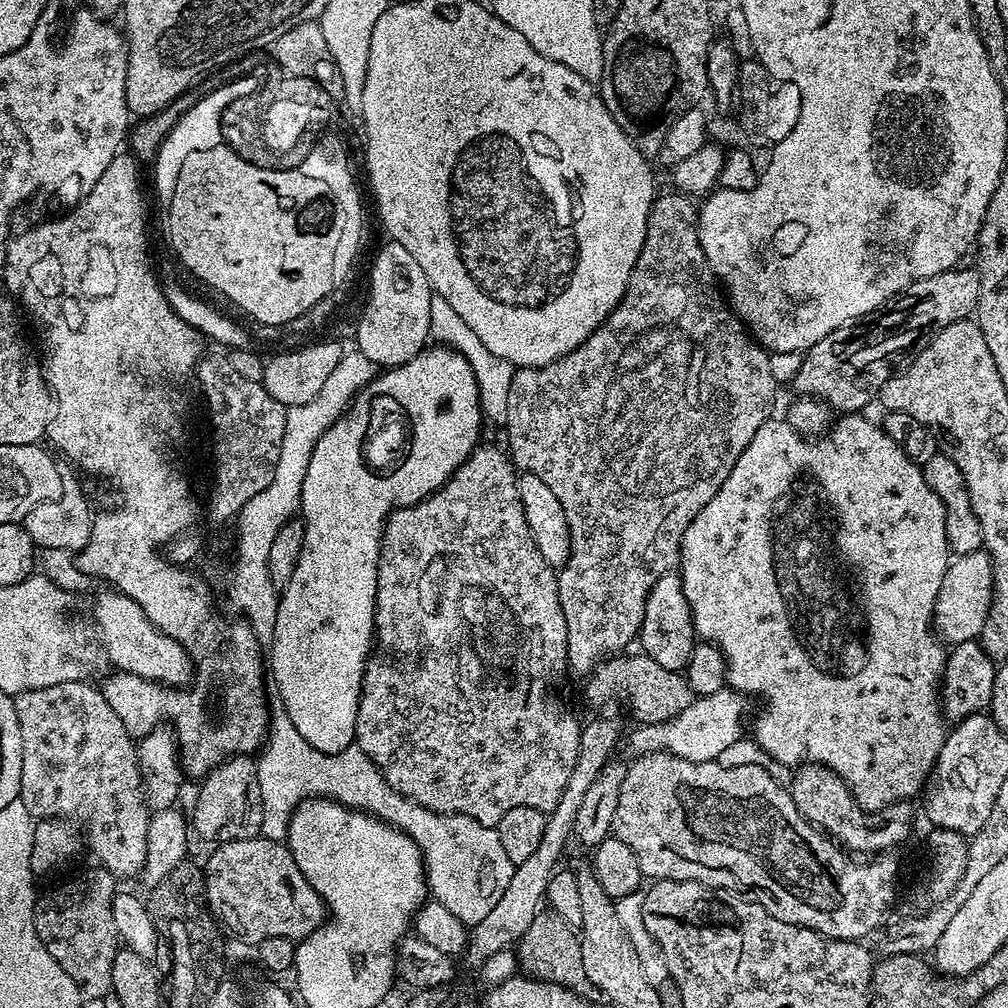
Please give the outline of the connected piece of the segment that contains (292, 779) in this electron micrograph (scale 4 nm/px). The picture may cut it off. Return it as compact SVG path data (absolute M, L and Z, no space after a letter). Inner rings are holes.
M283 714L277 716L277 720L275 717L270 724L272 733L268 736L268 749L265 750L264 757L259 757L258 760L257 780L260 783L265 815L272 816L278 813L286 803L294 806L305 798L316 797L334 800L337 804L369 813L399 828L420 847L431 895L442 906L446 906L446 910L450 910L454 918L458 918L466 926L473 926L487 917L491 908L496 905L503 891L506 890L514 867L510 858L506 858L506 852L502 850L500 839L493 827L480 824L469 816L445 816L415 804L401 792L395 792L388 787L388 783L381 778L380 772L372 765L372 760L362 755L359 748L348 746L341 751L345 751L341 756L332 756L336 754L329 754L327 751L310 746L297 735L287 716Z

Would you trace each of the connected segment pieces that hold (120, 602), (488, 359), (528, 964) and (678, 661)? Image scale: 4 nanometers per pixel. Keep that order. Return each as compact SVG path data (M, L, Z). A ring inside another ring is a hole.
M107 590L96 596L92 604L92 616L104 643L104 652L113 669L141 676L144 680L155 680L165 686L184 686L192 676L194 663L185 645L162 634L146 618L137 600L131 600L119 590Z
M432 296L428 326L431 339L434 338L441 345L447 346L449 349L452 347L454 351L461 352L464 355L464 360L468 363L464 363L467 371L471 373L475 388L480 392L480 405L483 415L487 419L489 416L497 426L503 425L506 418L508 387L512 381L514 371L513 365L506 363L494 354L490 354L490 350L486 350L486 346L482 346L478 334L474 334L474 330L470 330L470 326L466 326L466 322L462 322L462 318L458 318L458 314L454 314L450 304L443 300L441 296Z
M540 910L530 924L530 928L518 941L520 948L520 968L523 975L534 980L545 980L568 988L587 1000L597 999L596 987L586 978L586 970L582 966L582 952L580 937L574 931L573 925L568 923L553 910Z
M679 575L663 576L650 590L650 594L646 598L646 614L642 618L638 644L644 647L641 648L643 655L649 656L654 662L658 662L658 666L666 666L666 670L671 672L683 673L693 663L692 651L695 650L696 644L698 645L698 637L696 628L692 625L692 611L686 602L686 594L682 590Z

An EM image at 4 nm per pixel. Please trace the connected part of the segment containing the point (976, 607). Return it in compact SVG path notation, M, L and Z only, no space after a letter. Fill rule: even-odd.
M971 552L949 563L933 612L933 627L945 643L960 644L979 637L992 604L992 586L992 564L986 552Z

